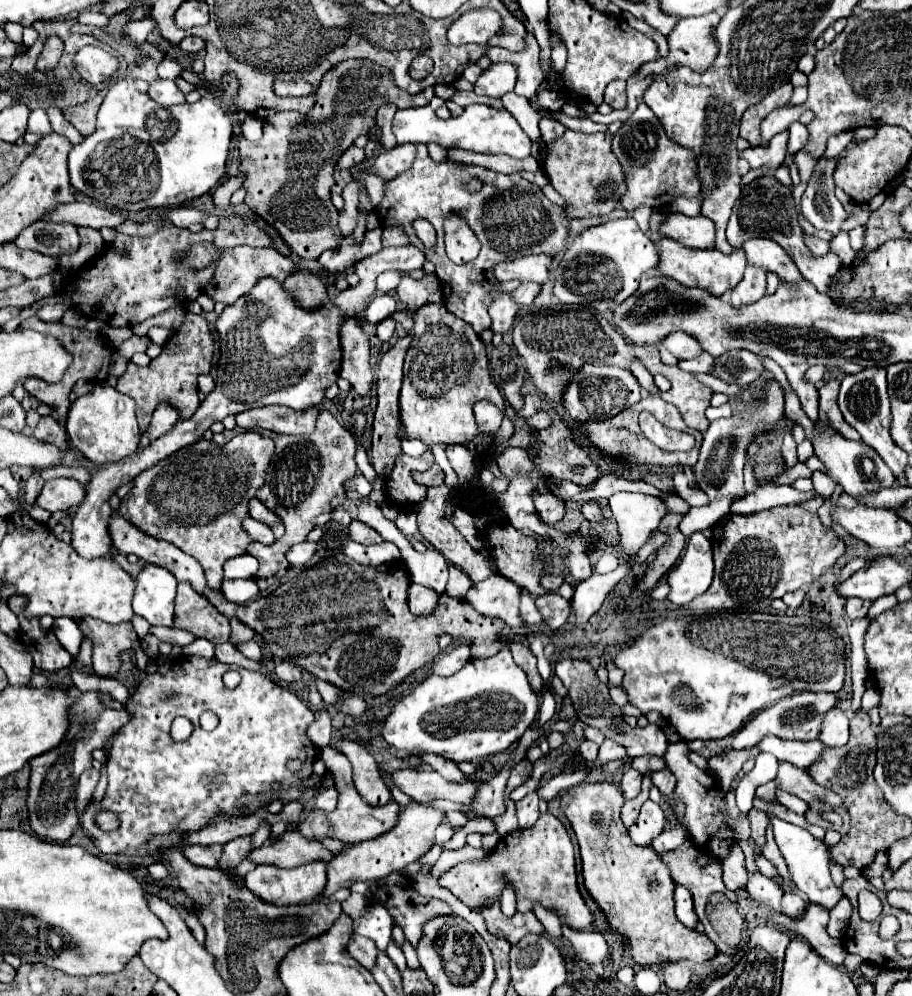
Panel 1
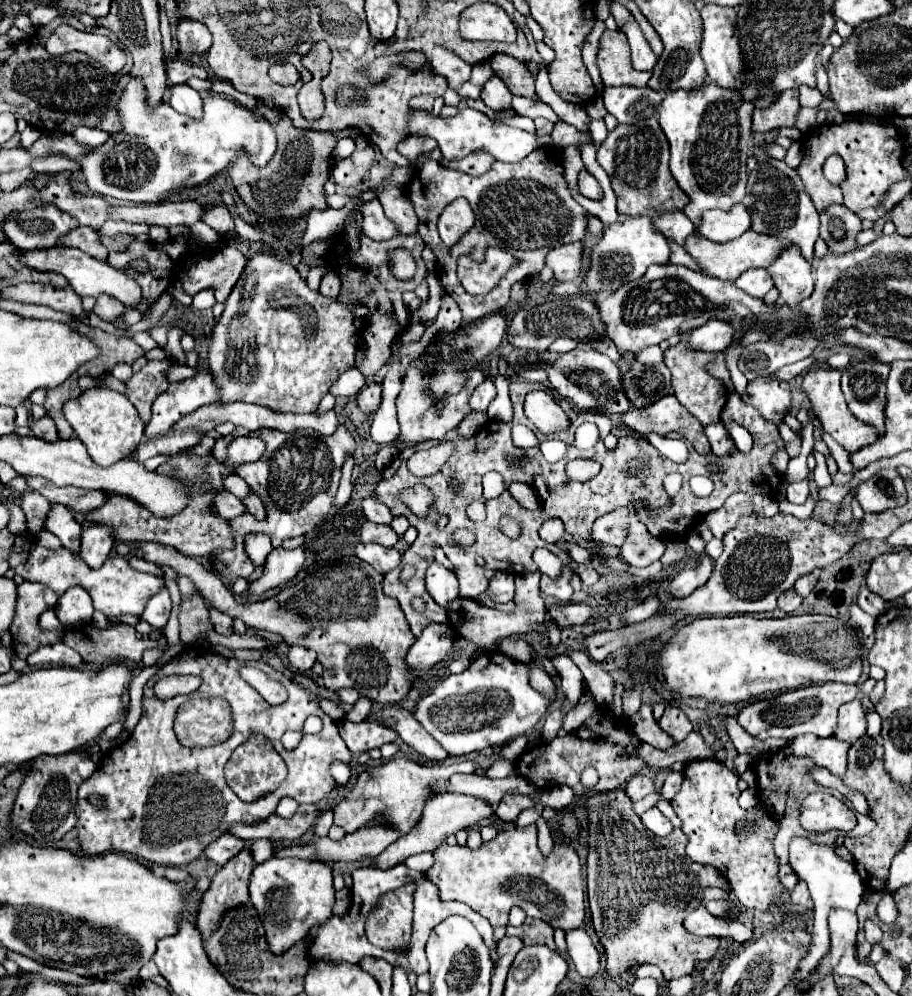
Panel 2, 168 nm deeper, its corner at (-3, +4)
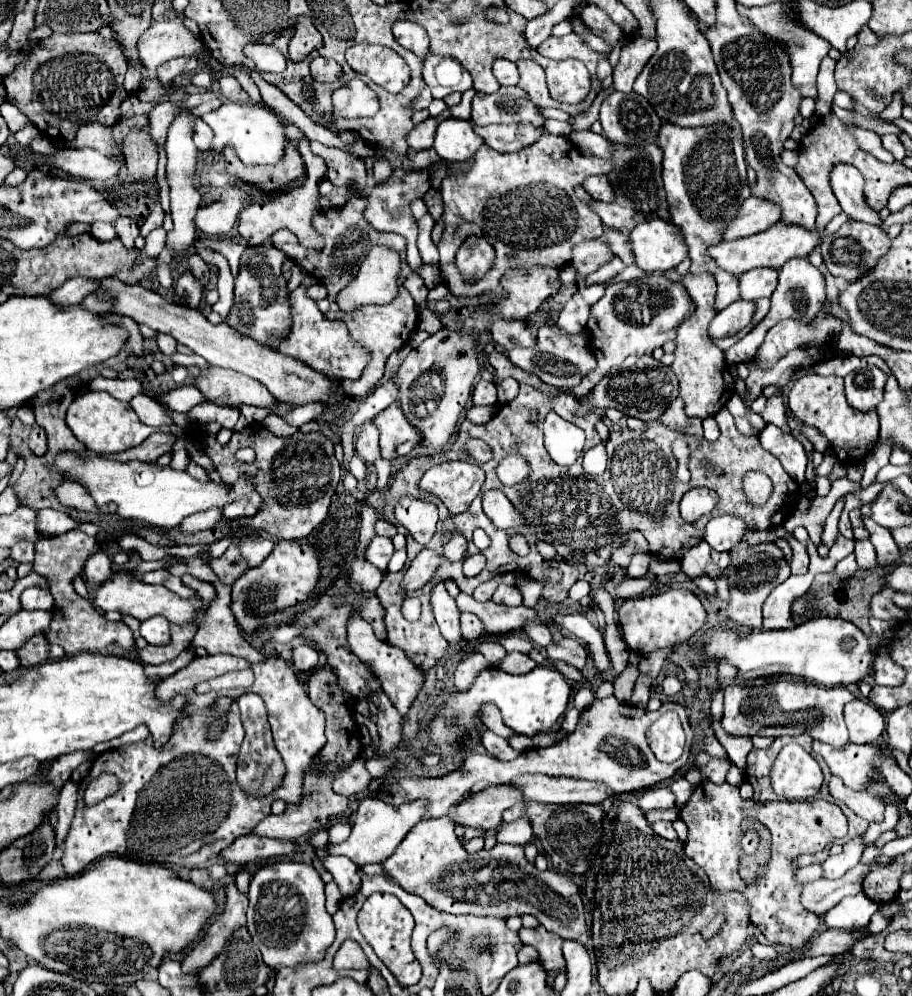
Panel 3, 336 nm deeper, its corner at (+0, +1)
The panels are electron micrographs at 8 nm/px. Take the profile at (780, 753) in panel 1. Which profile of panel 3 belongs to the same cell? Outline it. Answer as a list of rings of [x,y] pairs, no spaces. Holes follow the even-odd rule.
[[[813,741],[813,751],[819,753],[829,765],[833,775],[839,775],[851,789],[861,791],[869,781],[869,773],[877,769],[875,757],[879,755],[875,745],[845,745],[841,749],[821,741]]]

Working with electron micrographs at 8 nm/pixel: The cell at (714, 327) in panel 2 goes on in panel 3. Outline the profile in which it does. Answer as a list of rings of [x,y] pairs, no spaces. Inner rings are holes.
[[[735,301],[727,309],[719,311],[713,321],[709,323],[709,339],[723,339],[723,337],[733,337],[741,329],[745,329],[751,321],[751,315],[755,311],[753,301]]]

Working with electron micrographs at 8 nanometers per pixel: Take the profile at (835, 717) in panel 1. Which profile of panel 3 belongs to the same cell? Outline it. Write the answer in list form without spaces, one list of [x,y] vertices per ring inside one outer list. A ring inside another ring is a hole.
[[[853,699],[845,705],[845,723],[851,743],[873,743],[885,729],[883,713],[863,699]]]

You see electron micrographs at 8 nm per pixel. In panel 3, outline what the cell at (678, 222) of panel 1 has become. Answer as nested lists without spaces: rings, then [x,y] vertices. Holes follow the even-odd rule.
[[[749,197],[739,207],[737,215],[727,223],[721,237],[725,241],[749,237],[769,229],[777,221],[779,221],[779,209],[775,205],[769,205],[767,201],[761,201],[759,197]]]

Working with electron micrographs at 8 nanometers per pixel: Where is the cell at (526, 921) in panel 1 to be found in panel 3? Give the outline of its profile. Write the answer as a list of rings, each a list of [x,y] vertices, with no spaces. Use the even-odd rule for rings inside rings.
[[[541,925],[535,929],[519,929],[519,937],[525,945],[531,945],[537,949],[539,961],[541,965],[545,965],[547,971],[565,969],[565,959],[561,953],[561,943],[563,943],[561,937],[545,931]]]

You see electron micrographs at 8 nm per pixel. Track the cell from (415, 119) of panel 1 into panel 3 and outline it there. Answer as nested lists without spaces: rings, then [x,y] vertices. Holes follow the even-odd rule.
[[[447,119],[441,121],[435,135],[435,151],[445,161],[465,161],[471,159],[473,153],[485,141],[473,131],[471,121],[463,119]]]

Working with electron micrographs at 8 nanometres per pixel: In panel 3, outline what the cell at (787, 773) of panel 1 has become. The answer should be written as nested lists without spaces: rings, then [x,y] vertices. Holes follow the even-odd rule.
[[[837,775],[829,779],[829,793],[835,799],[843,801],[855,815],[867,821],[883,821],[885,801],[881,801],[881,797],[873,797],[873,793],[865,793],[865,791],[853,791],[845,787]]]

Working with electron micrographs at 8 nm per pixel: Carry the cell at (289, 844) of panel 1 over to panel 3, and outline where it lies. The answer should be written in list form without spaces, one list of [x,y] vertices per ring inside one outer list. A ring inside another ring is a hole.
[[[365,797],[357,809],[351,837],[343,843],[327,845],[327,851],[331,855],[349,857],[357,867],[363,867],[367,863],[383,863],[385,859],[389,859],[393,855],[393,849],[397,849],[397,845],[405,839],[409,829],[413,829],[413,825],[417,825],[417,821],[421,821],[423,811],[425,811],[425,801],[411,801],[411,803],[393,807],[381,799]]]

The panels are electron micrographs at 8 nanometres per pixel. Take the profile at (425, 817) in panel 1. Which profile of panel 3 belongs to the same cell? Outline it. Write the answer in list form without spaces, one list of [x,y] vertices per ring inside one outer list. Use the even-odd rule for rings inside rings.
[[[507,783],[487,787],[481,793],[467,795],[463,801],[451,807],[449,817],[455,825],[493,831],[501,823],[501,813],[519,803],[521,795]]]

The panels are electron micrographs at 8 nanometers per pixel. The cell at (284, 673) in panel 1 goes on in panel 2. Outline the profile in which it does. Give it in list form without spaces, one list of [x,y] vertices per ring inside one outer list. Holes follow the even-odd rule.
[[[290,646],[288,652],[288,662],[294,670],[298,672],[308,672],[312,668],[312,664],[316,662],[316,652],[308,650],[304,646]]]

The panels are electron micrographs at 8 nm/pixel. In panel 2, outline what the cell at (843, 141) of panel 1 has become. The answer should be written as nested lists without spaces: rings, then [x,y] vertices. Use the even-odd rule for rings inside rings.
[[[828,156],[824,162],[824,176],[832,182],[832,184],[840,184],[846,178],[846,166],[844,160],[840,156]]]

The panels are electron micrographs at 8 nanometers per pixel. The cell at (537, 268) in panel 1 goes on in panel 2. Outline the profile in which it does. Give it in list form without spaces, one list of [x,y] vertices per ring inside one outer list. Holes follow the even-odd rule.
[[[564,244],[554,248],[548,254],[548,266],[554,270],[554,278],[558,280],[576,280],[582,272],[582,256],[584,256],[584,244]]]

